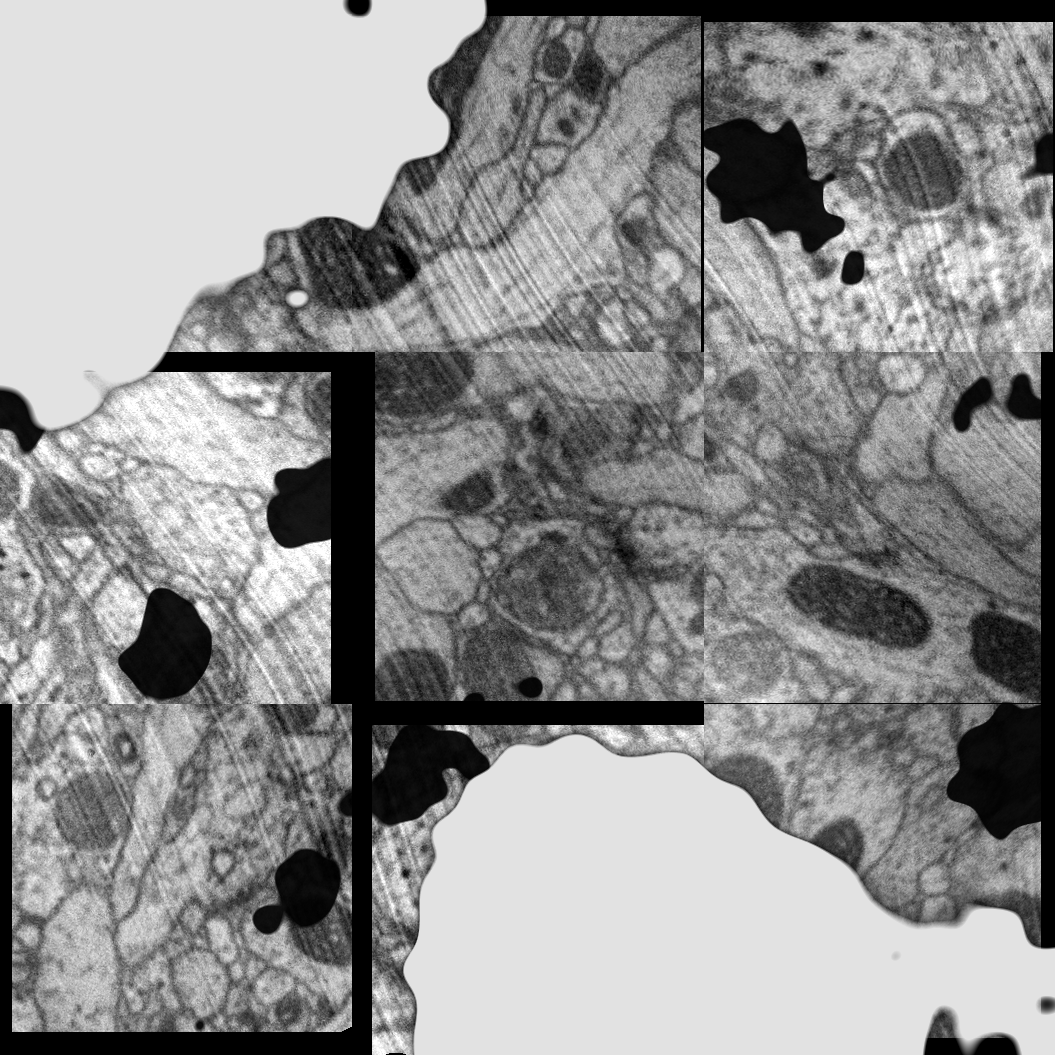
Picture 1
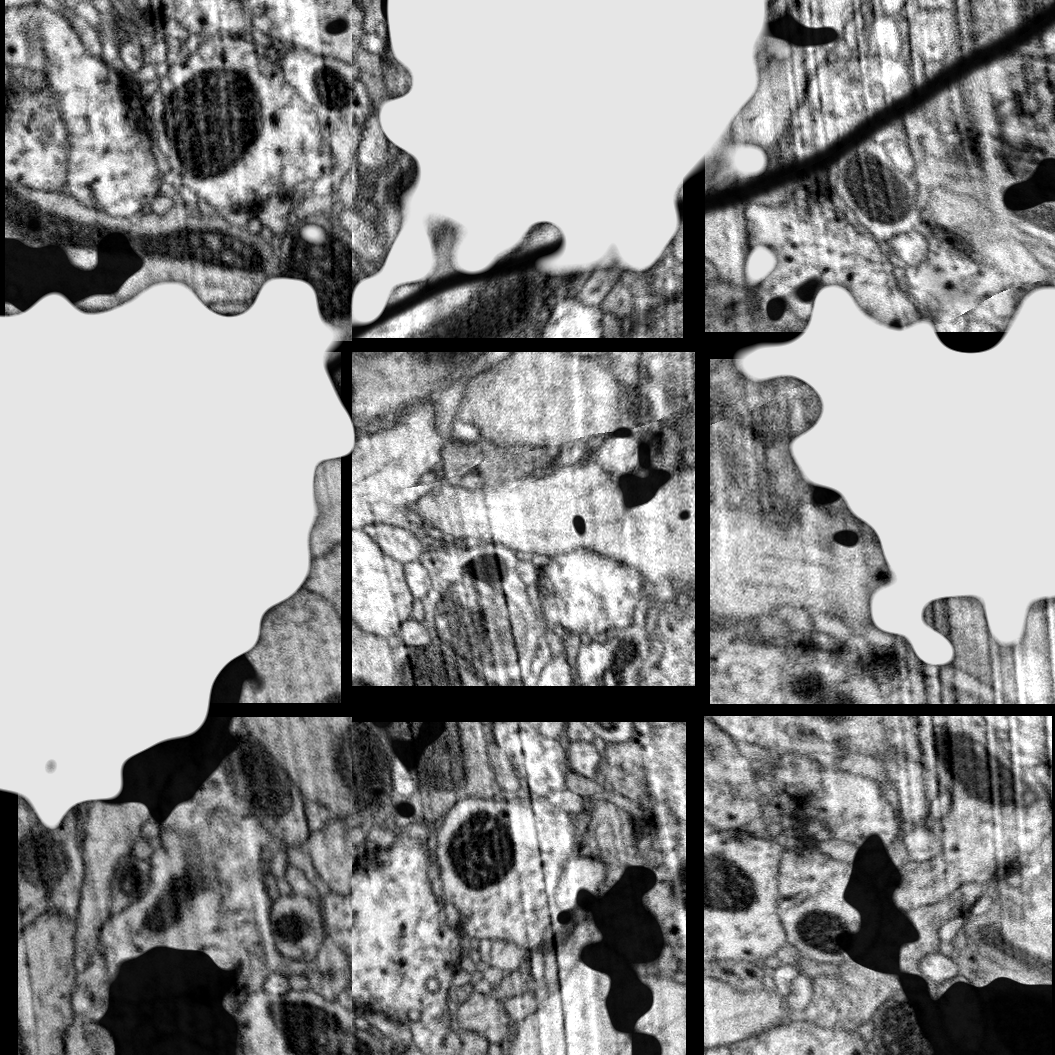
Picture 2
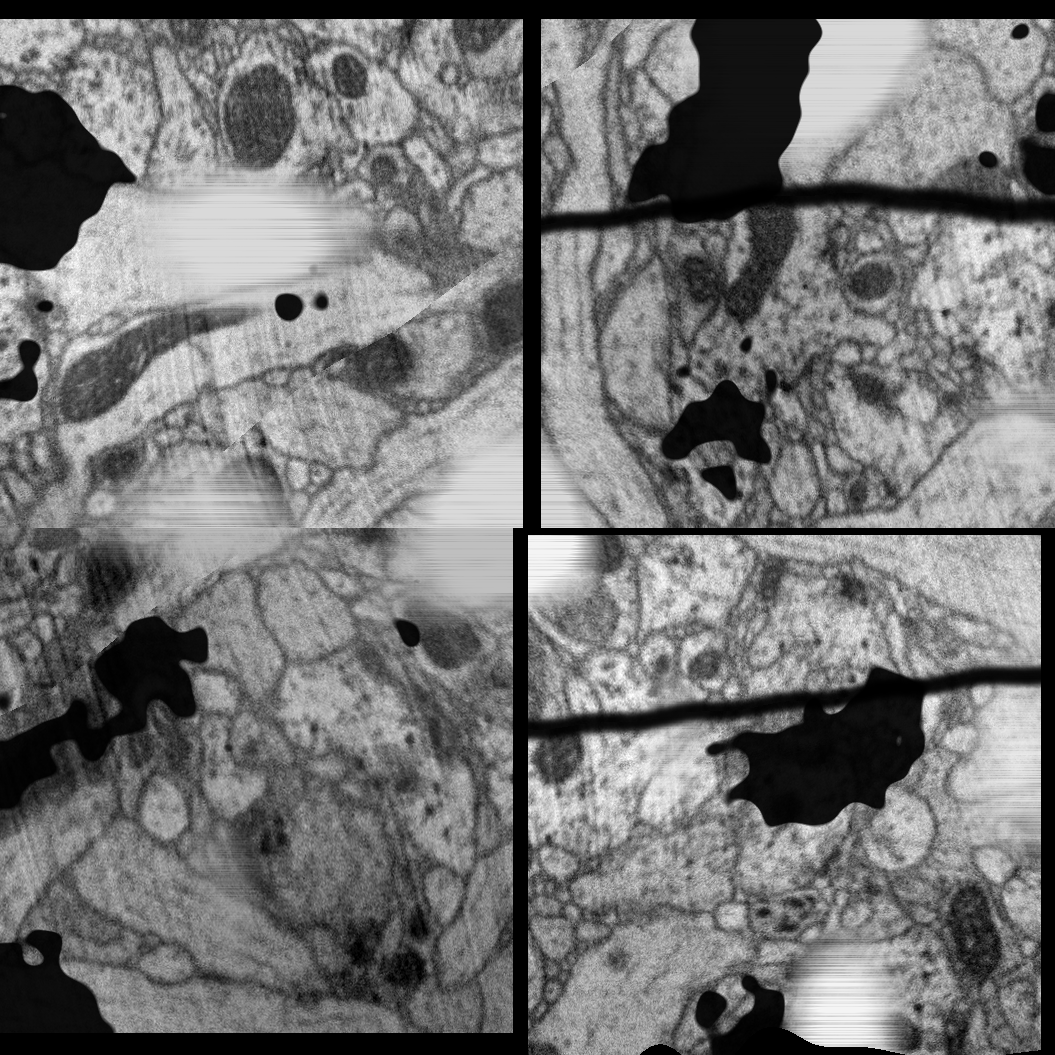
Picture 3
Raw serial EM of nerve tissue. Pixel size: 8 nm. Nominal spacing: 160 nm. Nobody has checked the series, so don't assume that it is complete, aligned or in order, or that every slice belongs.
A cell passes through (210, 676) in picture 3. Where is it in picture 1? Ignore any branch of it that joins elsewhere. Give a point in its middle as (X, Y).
(667, 264)

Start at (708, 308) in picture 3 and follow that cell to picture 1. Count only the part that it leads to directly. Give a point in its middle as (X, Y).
(181, 807)

